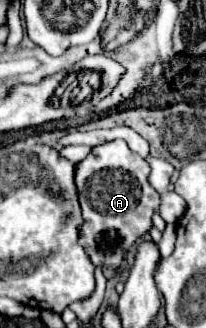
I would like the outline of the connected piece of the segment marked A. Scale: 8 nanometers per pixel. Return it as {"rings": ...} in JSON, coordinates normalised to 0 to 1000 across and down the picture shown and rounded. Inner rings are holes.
{"rings":[[[539,430],[510,442],[481,442],[451,454],[451,466],[422,473],[413,491],[374,497],[364,558],[383,582],[383,619],[403,637],[403,686],[393,686],[393,723],[383,741],[432,765],[442,796],[461,808],[500,814],[578,814],[597,802],[597,784],[636,747],[665,741],[665,729],[733,698],[733,662],[772,637],[772,588],[723,564],[723,503],[694,479],[646,466],[597,430]]]}

